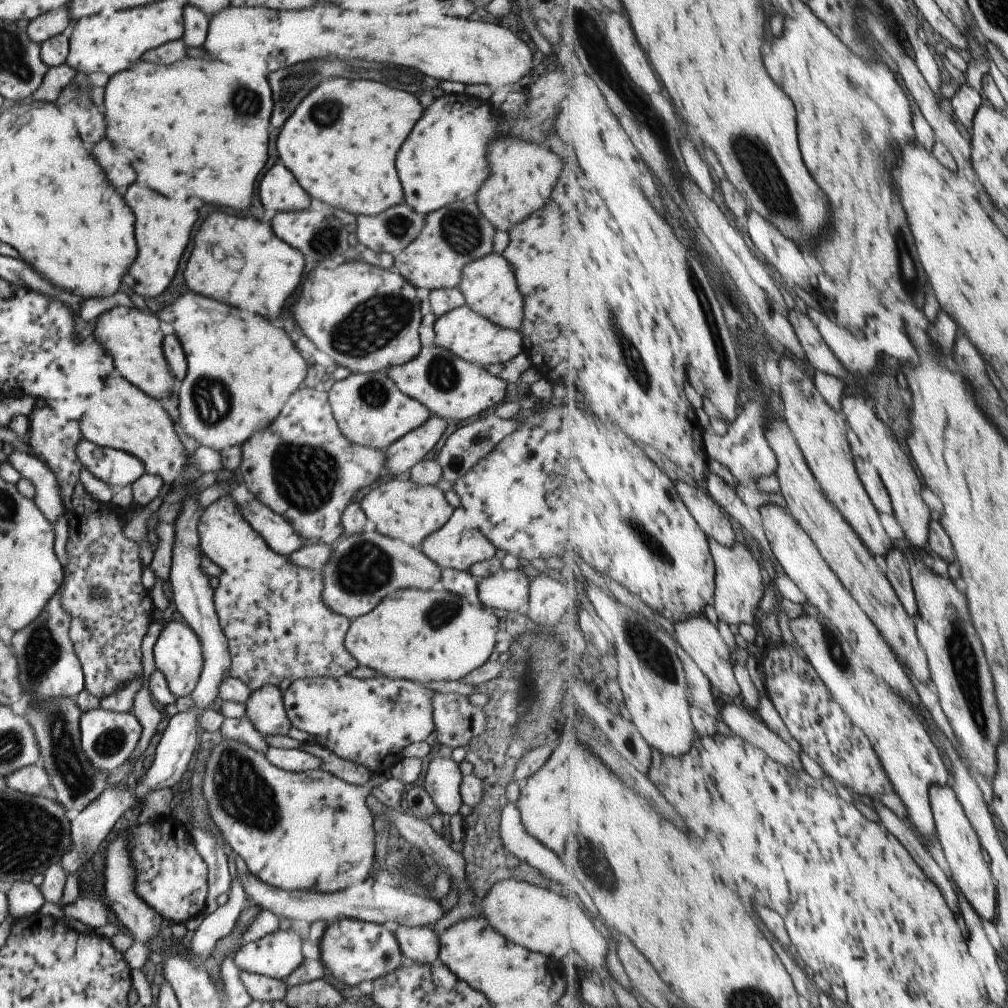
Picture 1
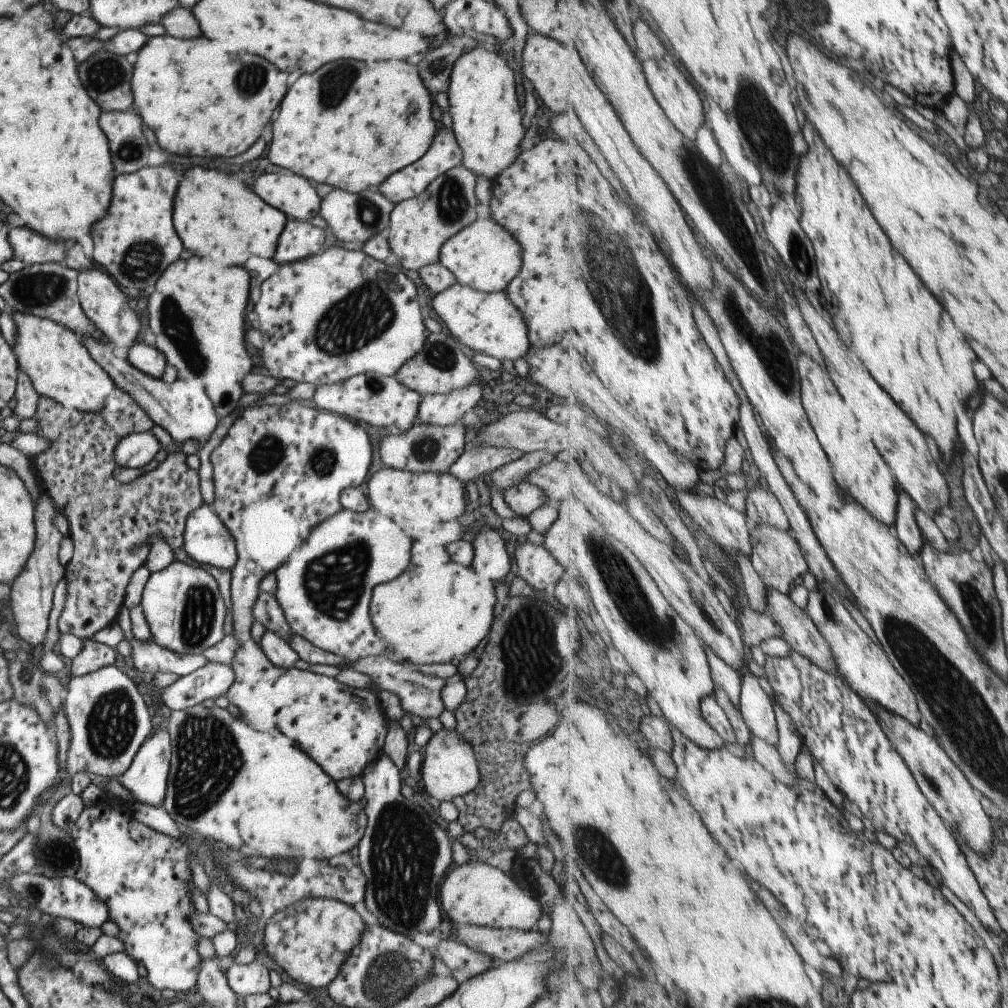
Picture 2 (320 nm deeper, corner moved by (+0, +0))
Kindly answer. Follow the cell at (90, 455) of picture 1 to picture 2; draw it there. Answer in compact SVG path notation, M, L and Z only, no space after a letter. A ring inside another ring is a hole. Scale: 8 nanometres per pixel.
M148 429L140 433L128 434L115 447L113 465L121 468L144 467L151 462L160 448L159 442Z

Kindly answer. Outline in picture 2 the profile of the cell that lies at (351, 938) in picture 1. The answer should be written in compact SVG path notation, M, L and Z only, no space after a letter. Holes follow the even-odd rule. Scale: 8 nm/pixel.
M302 898L276 910L263 928L266 958L275 962L291 980L313 988L325 988L359 940L363 919L353 907L322 898Z

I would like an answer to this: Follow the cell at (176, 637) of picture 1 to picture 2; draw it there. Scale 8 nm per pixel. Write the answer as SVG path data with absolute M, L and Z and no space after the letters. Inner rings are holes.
M175 559L165 568L150 572L141 592L140 605L151 639L167 650L180 655L201 655L206 648L222 639L221 625L225 618L225 610L228 609L225 608L213 577L198 565L193 566Z

